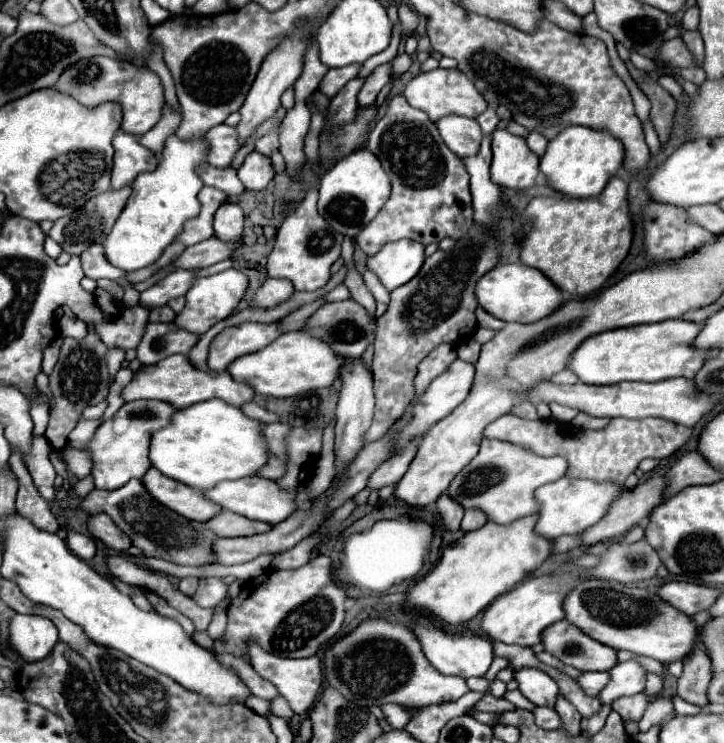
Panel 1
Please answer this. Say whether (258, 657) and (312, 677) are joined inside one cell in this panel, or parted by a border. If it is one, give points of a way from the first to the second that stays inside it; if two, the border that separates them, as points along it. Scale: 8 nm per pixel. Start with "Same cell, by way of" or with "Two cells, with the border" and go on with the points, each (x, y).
Same cell, by way of (285, 665)

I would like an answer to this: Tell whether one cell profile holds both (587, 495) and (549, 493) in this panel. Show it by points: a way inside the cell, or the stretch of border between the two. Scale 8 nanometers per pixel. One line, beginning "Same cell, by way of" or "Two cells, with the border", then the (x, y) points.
Same cell, by way of (565, 501)

